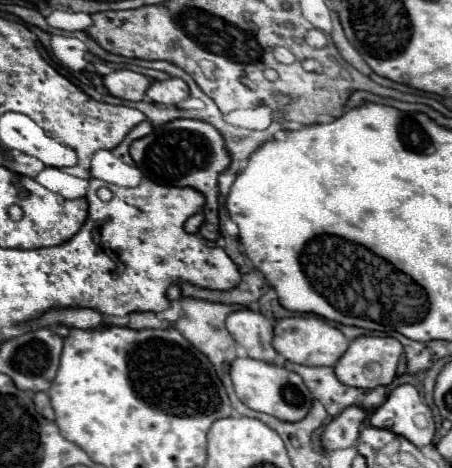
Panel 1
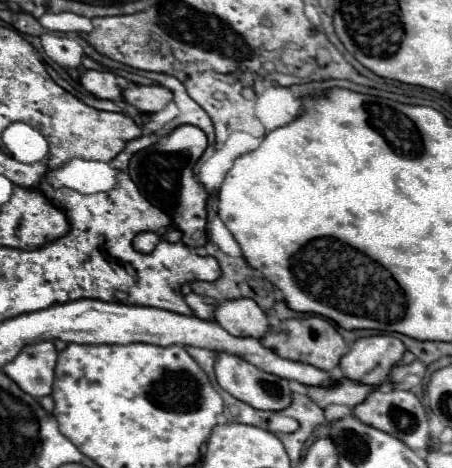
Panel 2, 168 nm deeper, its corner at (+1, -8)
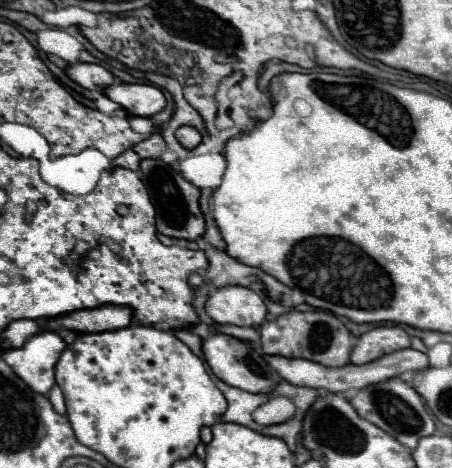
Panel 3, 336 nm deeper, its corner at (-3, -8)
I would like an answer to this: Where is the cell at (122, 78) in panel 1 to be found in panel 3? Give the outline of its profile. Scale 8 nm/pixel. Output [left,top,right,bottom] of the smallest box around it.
[67,62,115,90]

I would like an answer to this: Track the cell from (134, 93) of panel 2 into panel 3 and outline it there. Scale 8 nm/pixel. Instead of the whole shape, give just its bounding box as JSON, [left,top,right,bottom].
[105,84,165,116]

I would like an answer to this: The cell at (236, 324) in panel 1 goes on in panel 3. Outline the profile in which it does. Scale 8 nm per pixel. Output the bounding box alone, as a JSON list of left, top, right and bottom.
[205,286,267,326]

